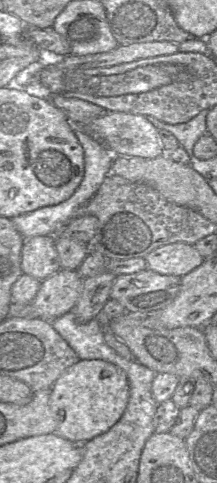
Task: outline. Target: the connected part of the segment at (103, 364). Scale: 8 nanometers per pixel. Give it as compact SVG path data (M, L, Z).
M79 360L52 385L50 407L58 421L55 434L73 443L84 443L108 430L123 414L129 399L126 374L104 360Z

